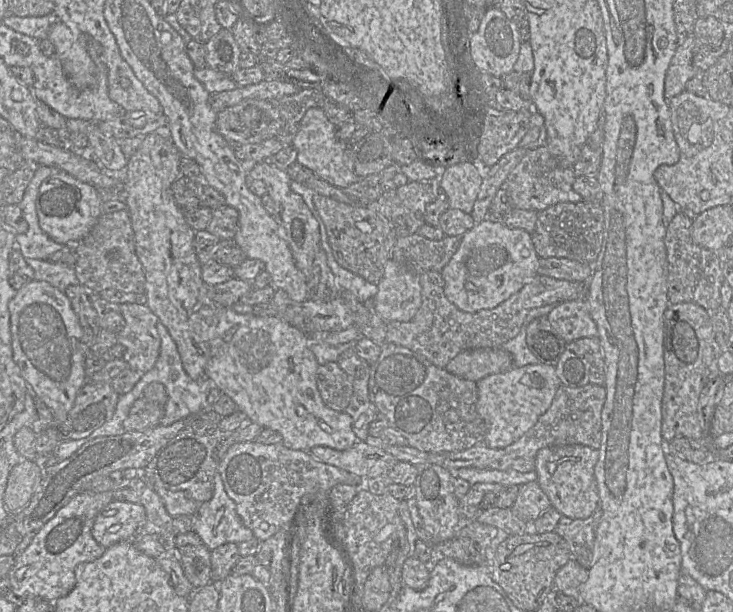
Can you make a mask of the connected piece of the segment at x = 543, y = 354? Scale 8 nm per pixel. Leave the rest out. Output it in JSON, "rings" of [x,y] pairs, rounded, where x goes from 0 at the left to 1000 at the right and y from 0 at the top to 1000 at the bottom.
{"rings":[[[746,518],[730,520],[719,534],[718,560],[737,595],[759,598],[774,560],[754,539]]]}

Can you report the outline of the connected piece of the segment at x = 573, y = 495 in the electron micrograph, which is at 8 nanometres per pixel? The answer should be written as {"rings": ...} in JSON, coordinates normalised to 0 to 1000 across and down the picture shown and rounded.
{"rings":[[[765,727],[739,732],[731,745],[733,788],[749,814],[753,828],[767,843],[799,848],[819,830],[810,765],[817,737],[797,727]]]}

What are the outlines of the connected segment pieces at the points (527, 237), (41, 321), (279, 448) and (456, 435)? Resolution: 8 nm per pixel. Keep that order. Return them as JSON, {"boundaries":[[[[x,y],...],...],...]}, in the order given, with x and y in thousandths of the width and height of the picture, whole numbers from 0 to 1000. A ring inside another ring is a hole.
{"boundaries":[[[[662,358],[629,387],[625,408],[603,440],[607,484],[636,511],[673,505],[734,448],[735,425],[724,382],[714,374],[697,374],[685,361]]],[[[48,456],[29,469],[11,503],[18,588],[30,618],[70,670],[74,683],[72,696],[49,711],[48,735],[52,743],[72,742],[83,722],[79,694],[90,686],[117,626],[111,557],[113,536],[89,479],[61,459]]],[[[349,721],[318,725],[297,758],[310,809],[319,819],[322,837],[330,855],[344,868],[353,884],[360,884],[381,869],[390,866],[394,876],[407,848],[422,827],[434,817],[446,817],[449,802],[461,791],[491,794],[491,779],[457,761],[430,750],[422,739],[400,735],[385,724],[362,727]]],[[[529,560],[523,562],[520,578],[516,588],[505,596],[503,616],[503,650],[513,663],[514,670],[527,680],[533,698],[546,706],[557,721],[557,727],[580,739],[625,739],[640,734],[648,727],[660,724],[663,711],[663,696],[649,672],[649,657],[652,649],[649,624],[623,616],[613,609],[607,601],[599,601],[583,588],[578,582],[566,577],[553,567]]]]}

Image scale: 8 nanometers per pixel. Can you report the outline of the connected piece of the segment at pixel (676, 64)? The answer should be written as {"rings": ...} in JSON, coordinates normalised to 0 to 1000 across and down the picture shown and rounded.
{"rings":[[[948,57],[928,62],[909,119],[906,157],[910,165],[935,149],[937,134],[954,119],[944,103],[947,80],[954,72]]]}

